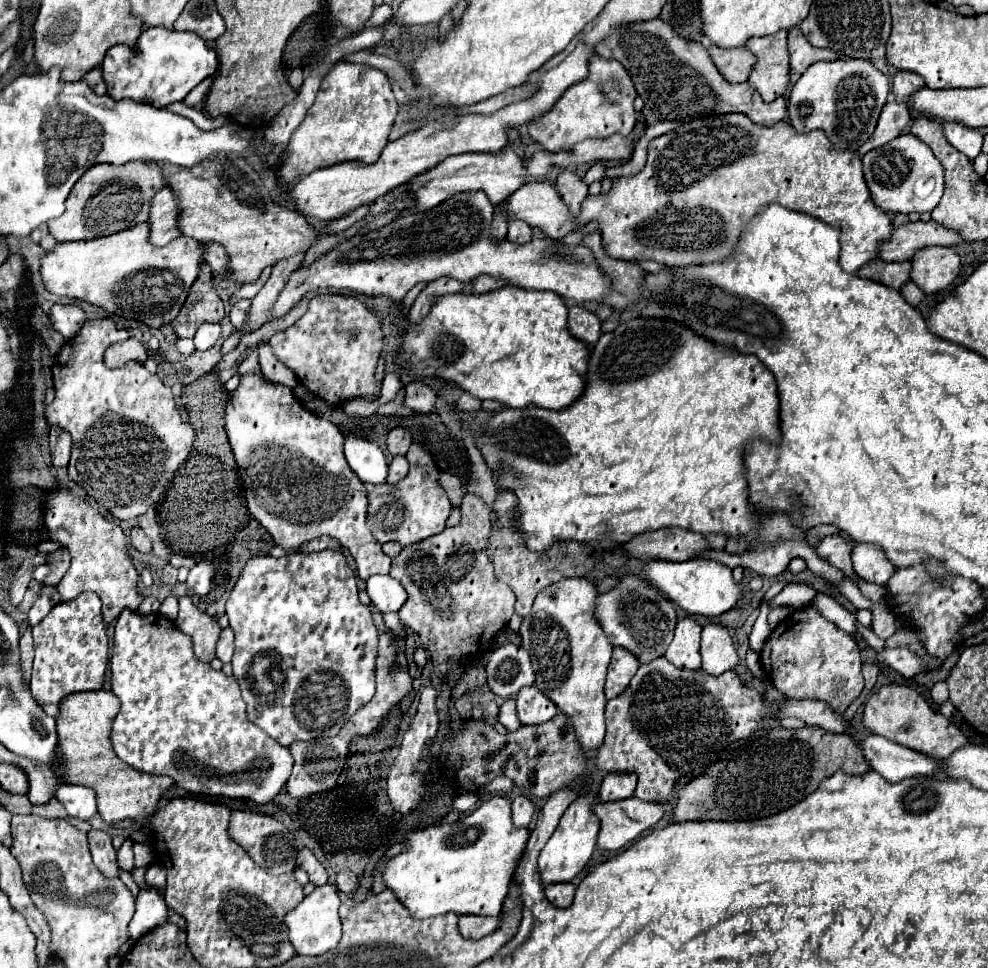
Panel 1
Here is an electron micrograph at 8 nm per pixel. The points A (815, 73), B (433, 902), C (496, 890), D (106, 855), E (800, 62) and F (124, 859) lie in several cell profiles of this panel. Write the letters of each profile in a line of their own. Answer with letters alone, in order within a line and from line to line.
A
B C
D
E
F

